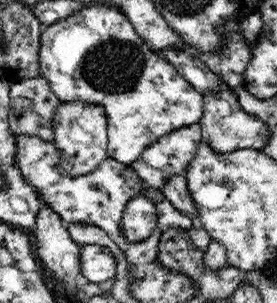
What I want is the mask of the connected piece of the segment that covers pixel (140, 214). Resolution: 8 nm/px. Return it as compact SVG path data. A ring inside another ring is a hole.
M136 194L124 210L119 222L119 230L132 244L143 242L155 230L157 216L158 212L153 200Z

